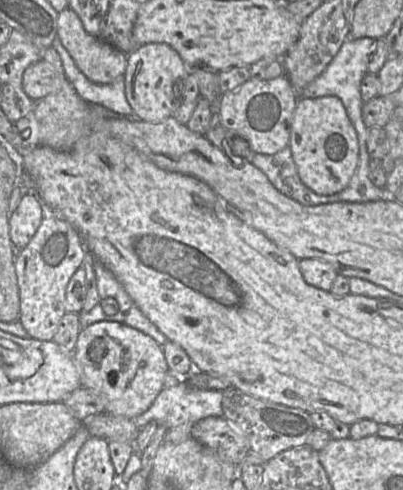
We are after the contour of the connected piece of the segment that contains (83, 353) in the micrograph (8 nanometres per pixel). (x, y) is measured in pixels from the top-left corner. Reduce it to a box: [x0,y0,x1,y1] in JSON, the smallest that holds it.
[72,321,169,419]

